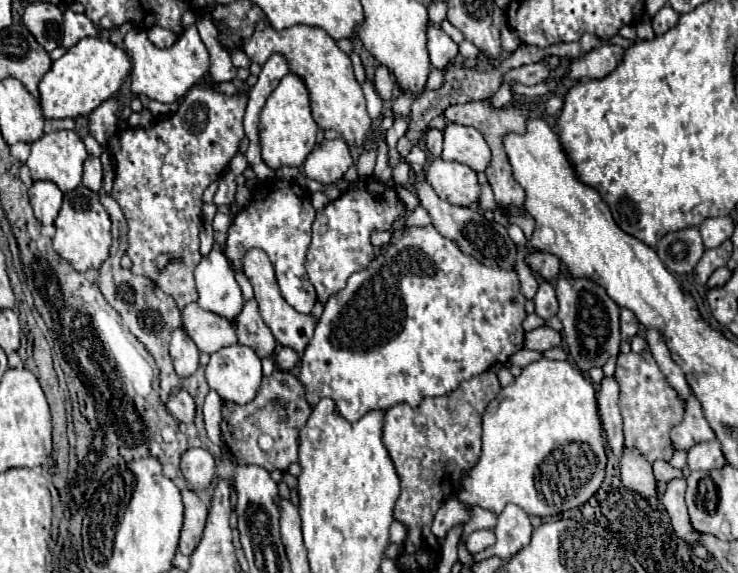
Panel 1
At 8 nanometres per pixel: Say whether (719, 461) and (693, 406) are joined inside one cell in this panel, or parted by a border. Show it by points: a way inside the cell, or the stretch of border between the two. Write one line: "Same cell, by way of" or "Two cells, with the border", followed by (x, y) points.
Two cells, with the border (687, 451), (689, 451), (695, 444), (698, 444), (699, 442), (706, 442), (716, 439)

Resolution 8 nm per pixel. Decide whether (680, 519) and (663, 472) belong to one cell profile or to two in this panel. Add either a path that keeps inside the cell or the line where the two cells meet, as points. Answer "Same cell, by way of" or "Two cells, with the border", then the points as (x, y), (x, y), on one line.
Two cells, with the border (661, 489), (666, 487), (667, 482), (670, 482), (671, 480), (673, 480), (673, 478), (680, 478), (682, 477), (682, 475), (686, 474)

